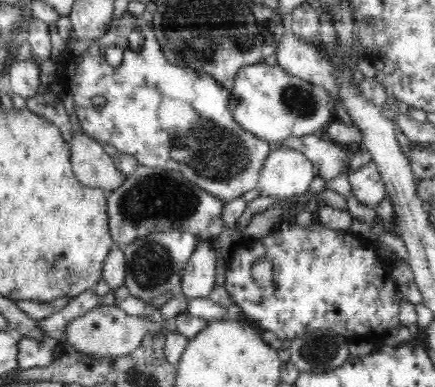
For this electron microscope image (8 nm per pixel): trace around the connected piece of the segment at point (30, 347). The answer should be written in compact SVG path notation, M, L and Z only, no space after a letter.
M22 338L17 343L19 353L17 353L17 367L21 370L47 367L56 359L53 355L55 342L45 340L41 342L33 338Z

